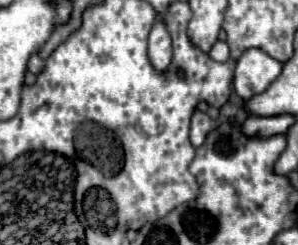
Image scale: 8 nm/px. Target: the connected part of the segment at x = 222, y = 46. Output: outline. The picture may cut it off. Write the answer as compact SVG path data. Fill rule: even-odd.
M215 42L215 46L211 48L211 52L209 52L209 56L211 58L215 58L217 62L225 62L227 58L229 58L229 46L225 44L225 42Z

